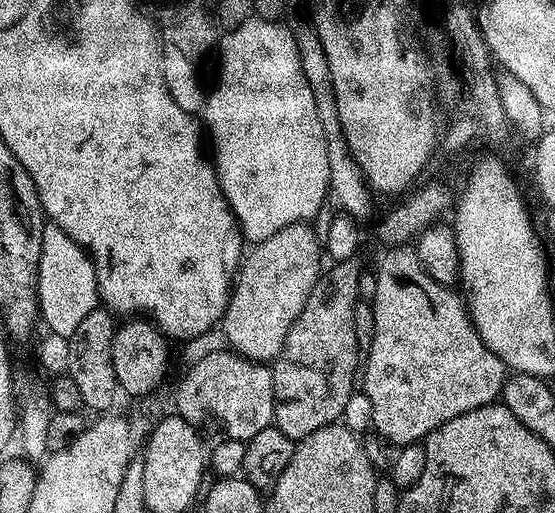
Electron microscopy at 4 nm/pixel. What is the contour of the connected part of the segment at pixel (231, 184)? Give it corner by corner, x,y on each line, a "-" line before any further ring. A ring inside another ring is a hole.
247,18
241,22
235,23
233,25
234,28
230,33
227,34
226,37
221,37
220,40
220,48
222,44
222,73
219,74
218,80
219,84
215,86
214,89
209,89
208,95
204,100
204,117
206,116
206,124
204,120
204,128
208,133
208,144
214,147
214,156
212,152
212,163
214,166
215,172
218,174
218,185
222,187
222,196
228,202
228,206
233,210
234,216
237,218
238,223
242,229
243,237
247,241
257,242
263,240
264,238
272,238
272,234
276,234
276,230
284,230
284,226
292,226
293,224
305,224
307,222
313,221
317,212
321,210
322,206
327,203
328,197
327,192
329,190
329,166
328,166
328,146
325,142
324,129
321,126
320,117
316,110
316,99
313,98
313,90
311,86
308,84
308,78
305,77
304,70
301,68
301,56
298,53
297,48
297,38
295,36
295,29
285,28
285,23
279,22
277,20
260,20
257,18

